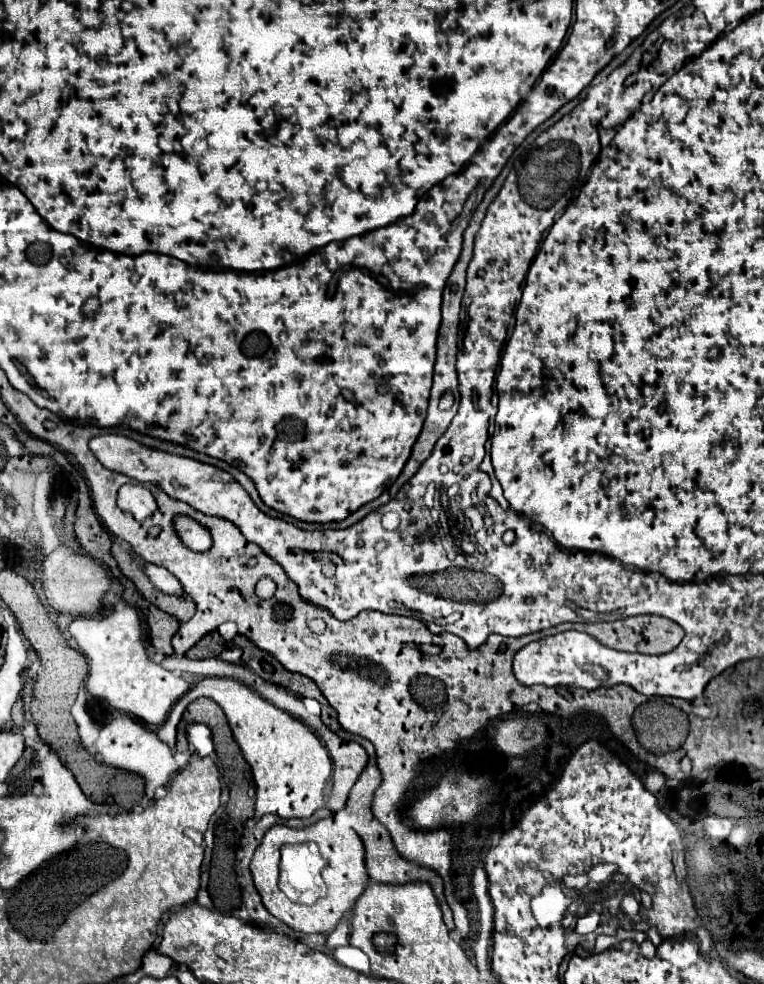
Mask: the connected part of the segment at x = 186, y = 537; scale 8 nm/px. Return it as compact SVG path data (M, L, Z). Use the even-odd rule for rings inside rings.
M177 515L175 517L175 531L179 533L181 541L193 551L207 551L211 545L209 531L203 525L199 525L197 521L193 521L191 517Z

